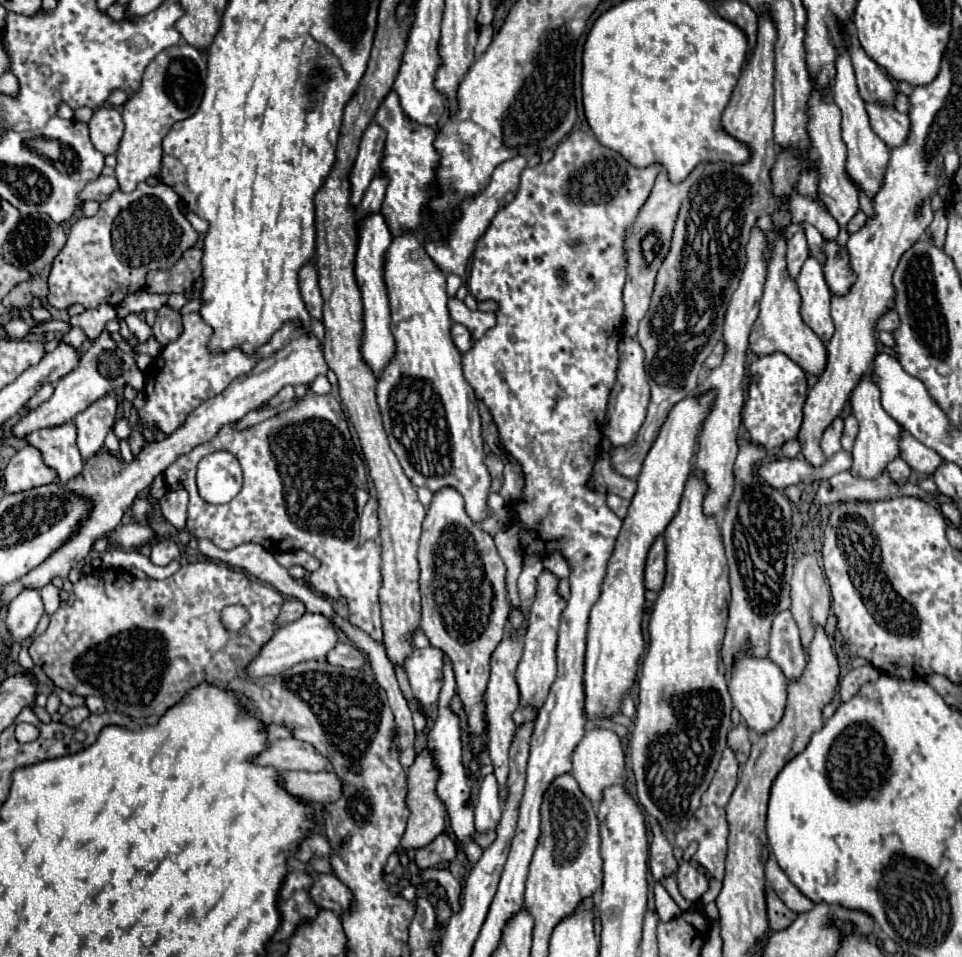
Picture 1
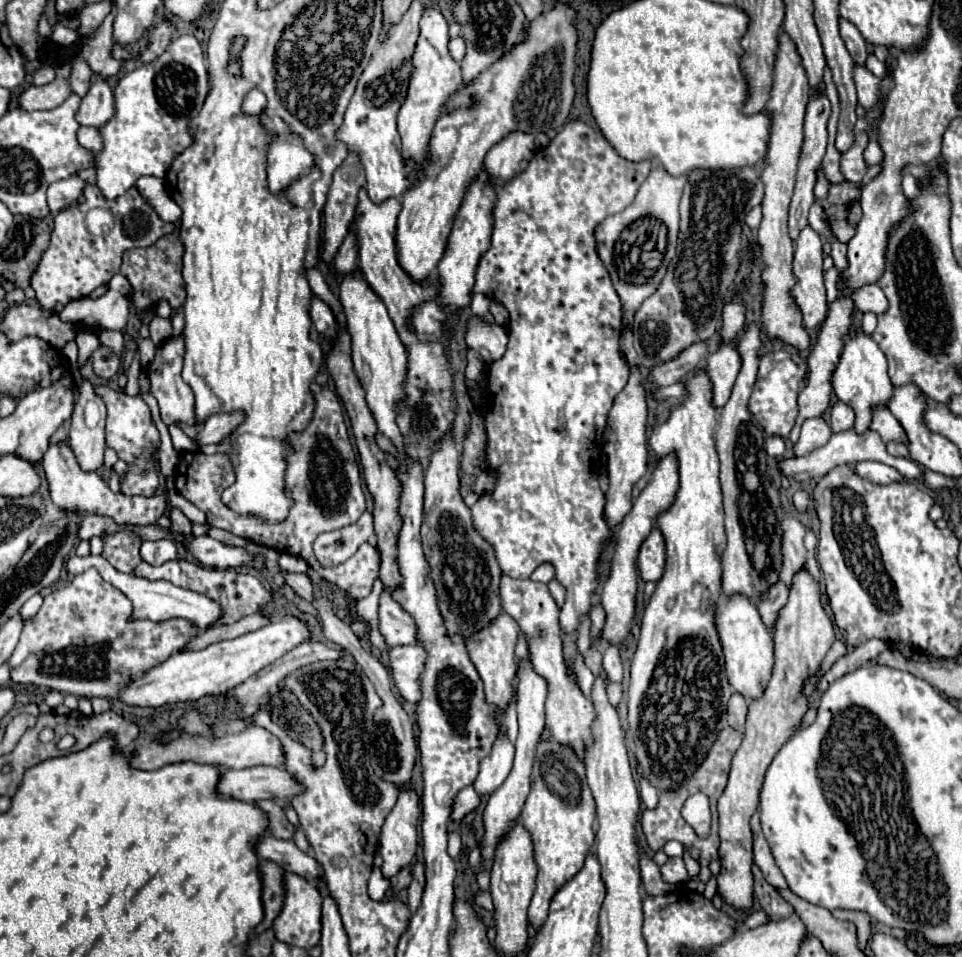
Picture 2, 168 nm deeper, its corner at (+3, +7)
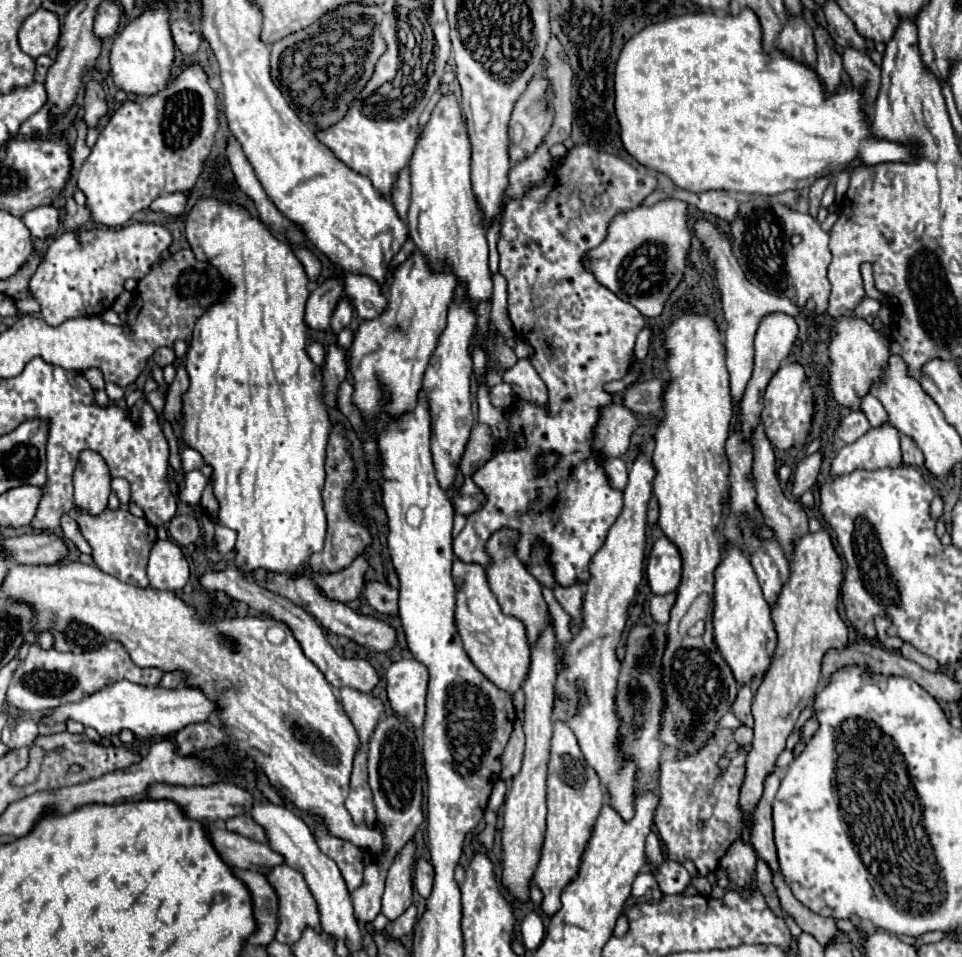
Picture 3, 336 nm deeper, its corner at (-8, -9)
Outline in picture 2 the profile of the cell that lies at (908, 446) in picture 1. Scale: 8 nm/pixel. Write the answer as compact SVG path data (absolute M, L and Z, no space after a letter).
M877 408L873 412L873 422L871 422L871 430L875 430L877 434L881 434L881 440L887 442L901 442L901 444L909 444L905 430L901 428L899 420L887 410L887 408Z

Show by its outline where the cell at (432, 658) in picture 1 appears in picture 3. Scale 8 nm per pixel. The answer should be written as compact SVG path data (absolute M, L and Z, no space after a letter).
M418 660L394 662L386 672L386 692L392 710L406 718L414 728L424 722L428 670Z

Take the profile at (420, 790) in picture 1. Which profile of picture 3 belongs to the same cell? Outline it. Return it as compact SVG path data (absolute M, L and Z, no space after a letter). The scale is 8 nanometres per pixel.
M410 840L392 862L386 876L386 890L382 896L382 914L396 920L412 904L412 864L416 860L416 844Z

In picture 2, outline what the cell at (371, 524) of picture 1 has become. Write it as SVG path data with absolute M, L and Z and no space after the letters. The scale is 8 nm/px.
M369 510L361 514L361 518L349 528L341 528L335 532L321 534L315 544L315 556L325 566L337 566L345 562L349 556L357 552L357 548L373 538L373 516Z

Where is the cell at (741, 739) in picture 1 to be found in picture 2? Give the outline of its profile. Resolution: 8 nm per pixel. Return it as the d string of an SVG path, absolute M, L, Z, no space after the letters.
M733 694L729 700L727 714L729 714L729 726L741 732L747 718L747 700L741 694Z

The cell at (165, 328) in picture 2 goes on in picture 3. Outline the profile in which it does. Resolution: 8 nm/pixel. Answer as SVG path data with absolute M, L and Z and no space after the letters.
M158 348L156 354L154 354L154 362L156 362L160 368L172 364L174 360L176 360L176 356L174 356L174 350L172 350L172 348Z

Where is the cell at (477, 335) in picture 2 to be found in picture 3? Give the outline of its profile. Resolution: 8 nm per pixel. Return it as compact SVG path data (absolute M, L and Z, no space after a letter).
M518 360L514 368L504 372L504 380L512 386L518 398L536 404L548 412L548 390L530 360Z

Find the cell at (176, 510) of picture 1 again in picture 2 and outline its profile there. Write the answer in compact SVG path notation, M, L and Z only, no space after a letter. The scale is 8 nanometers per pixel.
M171 508L171 514L169 514L169 518L171 518L171 528L175 530L175 532L181 532L181 534L185 534L185 536L191 536L191 522L187 520L187 516L179 510L179 508Z

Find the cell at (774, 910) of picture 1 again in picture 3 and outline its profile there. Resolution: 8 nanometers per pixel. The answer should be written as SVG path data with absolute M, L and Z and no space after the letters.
M758 858L758 862L756 862L754 880L756 880L756 886L762 890L764 898L768 900L768 906L770 906L778 916L782 916L782 908L780 908L780 902L778 902L778 896L776 896L776 888L774 888L774 884L772 884L772 870L770 870L770 866L768 866L762 858Z

